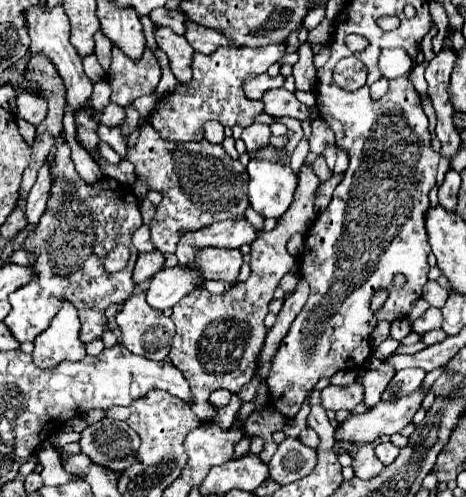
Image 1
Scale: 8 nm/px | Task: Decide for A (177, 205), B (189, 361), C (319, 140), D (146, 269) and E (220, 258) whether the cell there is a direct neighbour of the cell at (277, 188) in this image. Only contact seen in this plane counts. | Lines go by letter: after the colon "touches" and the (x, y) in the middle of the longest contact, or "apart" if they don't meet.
A: touches (247, 186)
B: touches (292, 199)
C: apart
D: apart
E: apart

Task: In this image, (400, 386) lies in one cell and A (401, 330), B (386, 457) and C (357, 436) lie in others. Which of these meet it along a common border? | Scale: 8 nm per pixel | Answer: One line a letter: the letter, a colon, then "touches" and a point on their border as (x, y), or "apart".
A: apart
B: apart
C: touches (401, 396)

